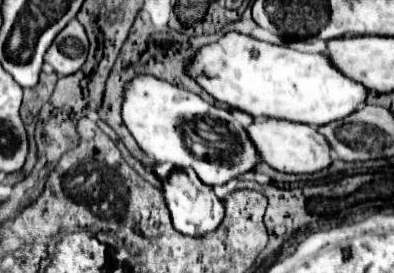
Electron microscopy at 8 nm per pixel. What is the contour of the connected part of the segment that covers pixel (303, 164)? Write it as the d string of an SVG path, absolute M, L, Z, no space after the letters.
M257 117L247 127L247 135L253 141L261 161L283 173L315 173L315 171L329 167L333 161L329 143L325 143L325 139L321 139L321 135L317 133L315 127L303 125L303 123Z

